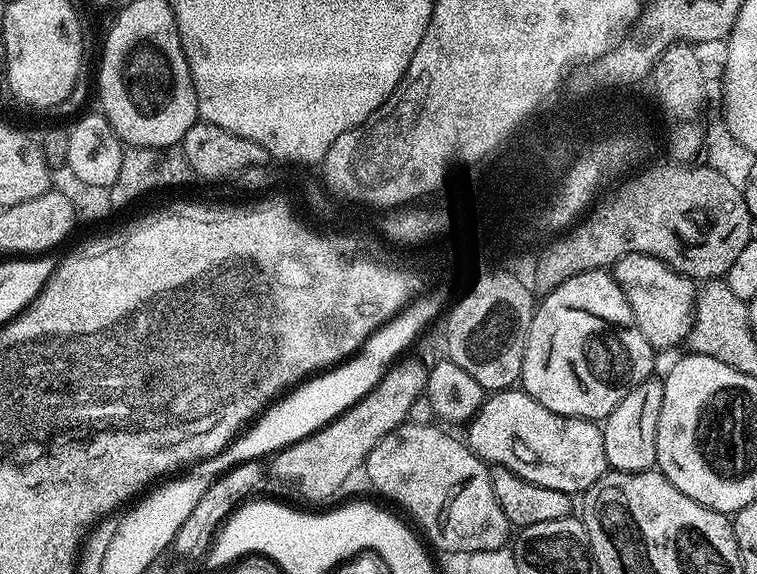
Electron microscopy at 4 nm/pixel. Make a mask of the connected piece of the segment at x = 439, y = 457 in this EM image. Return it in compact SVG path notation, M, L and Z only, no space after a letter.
M435 423L400 424L367 456L364 475L376 491L404 507L420 523L419 531L426 540L428 535L427 543L433 549L471 554L505 547L510 525L494 498L489 465L476 457L463 439L455 440L436 427Z

